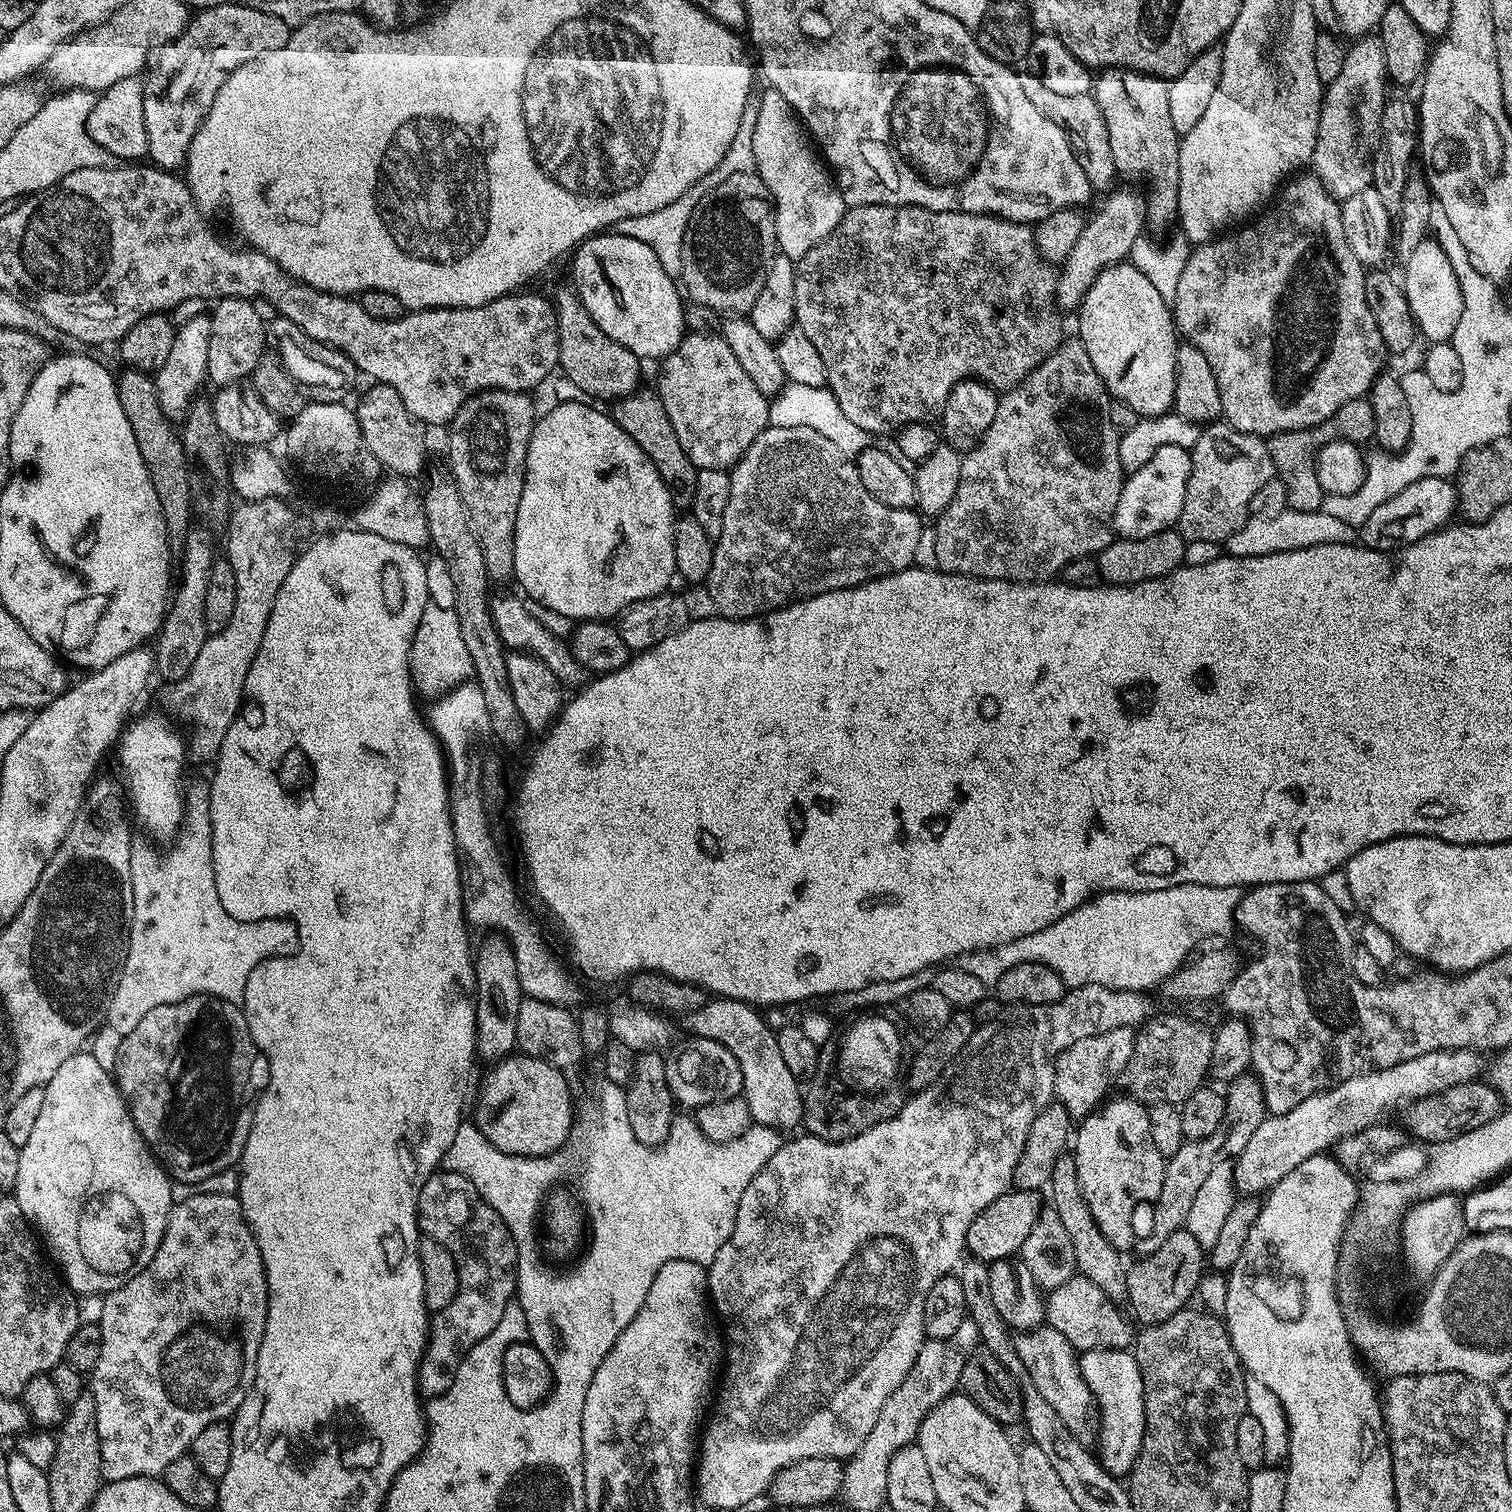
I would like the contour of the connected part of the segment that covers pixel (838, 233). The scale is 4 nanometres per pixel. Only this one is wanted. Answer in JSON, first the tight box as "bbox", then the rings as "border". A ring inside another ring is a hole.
{"bbox":[795,204,1066,434],"border":[[[867,204],[848,208],[830,235],[806,250],[801,260],[795,261],[795,265],[796,324],[802,334],[814,342],[818,354],[822,354],[822,362],[826,362],[826,386],[834,398],[838,398],[842,414],[846,414],[850,422],[862,426],[865,434],[896,434],[908,424],[935,421],[944,411],[950,390],[954,390],[954,386],[963,380],[980,380],[1000,394],[1009,388],[1017,388],[1066,339],[1064,324],[1060,321],[1062,312],[1056,302],[1057,269],[1040,256],[1035,231],[1027,224],[1019,224],[1017,220],[1003,220],[1001,216],[990,216],[982,212],[931,212],[905,204]]]}

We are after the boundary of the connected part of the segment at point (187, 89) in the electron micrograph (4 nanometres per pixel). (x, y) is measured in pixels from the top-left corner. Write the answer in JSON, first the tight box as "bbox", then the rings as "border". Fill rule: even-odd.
{"bbox":[144,2,290,170],"border":[[[221,2],[213,8],[201,8],[189,19],[184,33],[176,40],[171,40],[158,49],[154,56],[156,73],[144,86],[144,113],[146,114],[146,142],[148,143],[147,159],[157,168],[176,170],[188,159],[190,142],[202,126],[214,98],[234,70],[254,58],[267,52],[286,46],[290,35],[290,25],[274,14],[266,14],[257,8],[242,6],[239,2]]]}

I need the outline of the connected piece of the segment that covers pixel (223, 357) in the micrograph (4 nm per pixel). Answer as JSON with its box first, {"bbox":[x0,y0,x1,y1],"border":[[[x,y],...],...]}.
{"bbox":[206,298,266,385],"border":[[[226,298],[211,309],[210,350],[206,350],[207,379],[213,385],[240,384],[252,375],[266,354],[266,321],[258,318],[256,304],[242,298]]]}

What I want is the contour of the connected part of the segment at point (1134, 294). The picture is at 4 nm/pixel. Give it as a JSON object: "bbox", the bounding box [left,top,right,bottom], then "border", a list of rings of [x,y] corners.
{"bbox":[1078,262,1178,418],"border":[[[1121,262],[1103,268],[1080,301],[1078,315],[1078,339],[1086,346],[1086,354],[1090,354],[1090,362],[1094,362],[1094,370],[1098,370],[1113,401],[1130,406],[1130,410],[1134,410],[1142,418],[1165,415],[1174,402],[1178,333],[1170,304],[1154,290],[1150,279],[1131,262]]]}

